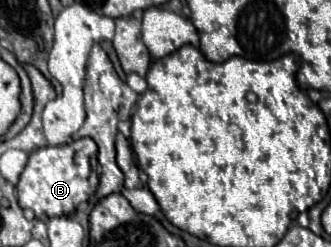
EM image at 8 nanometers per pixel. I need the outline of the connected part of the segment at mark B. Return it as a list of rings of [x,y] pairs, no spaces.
[[[80,138],[62,146],[42,146],[30,152],[30,158],[16,184],[18,202],[22,208],[34,210],[38,220],[48,220],[60,214],[72,214],[74,208],[88,200],[98,188],[98,148],[92,138]]]

